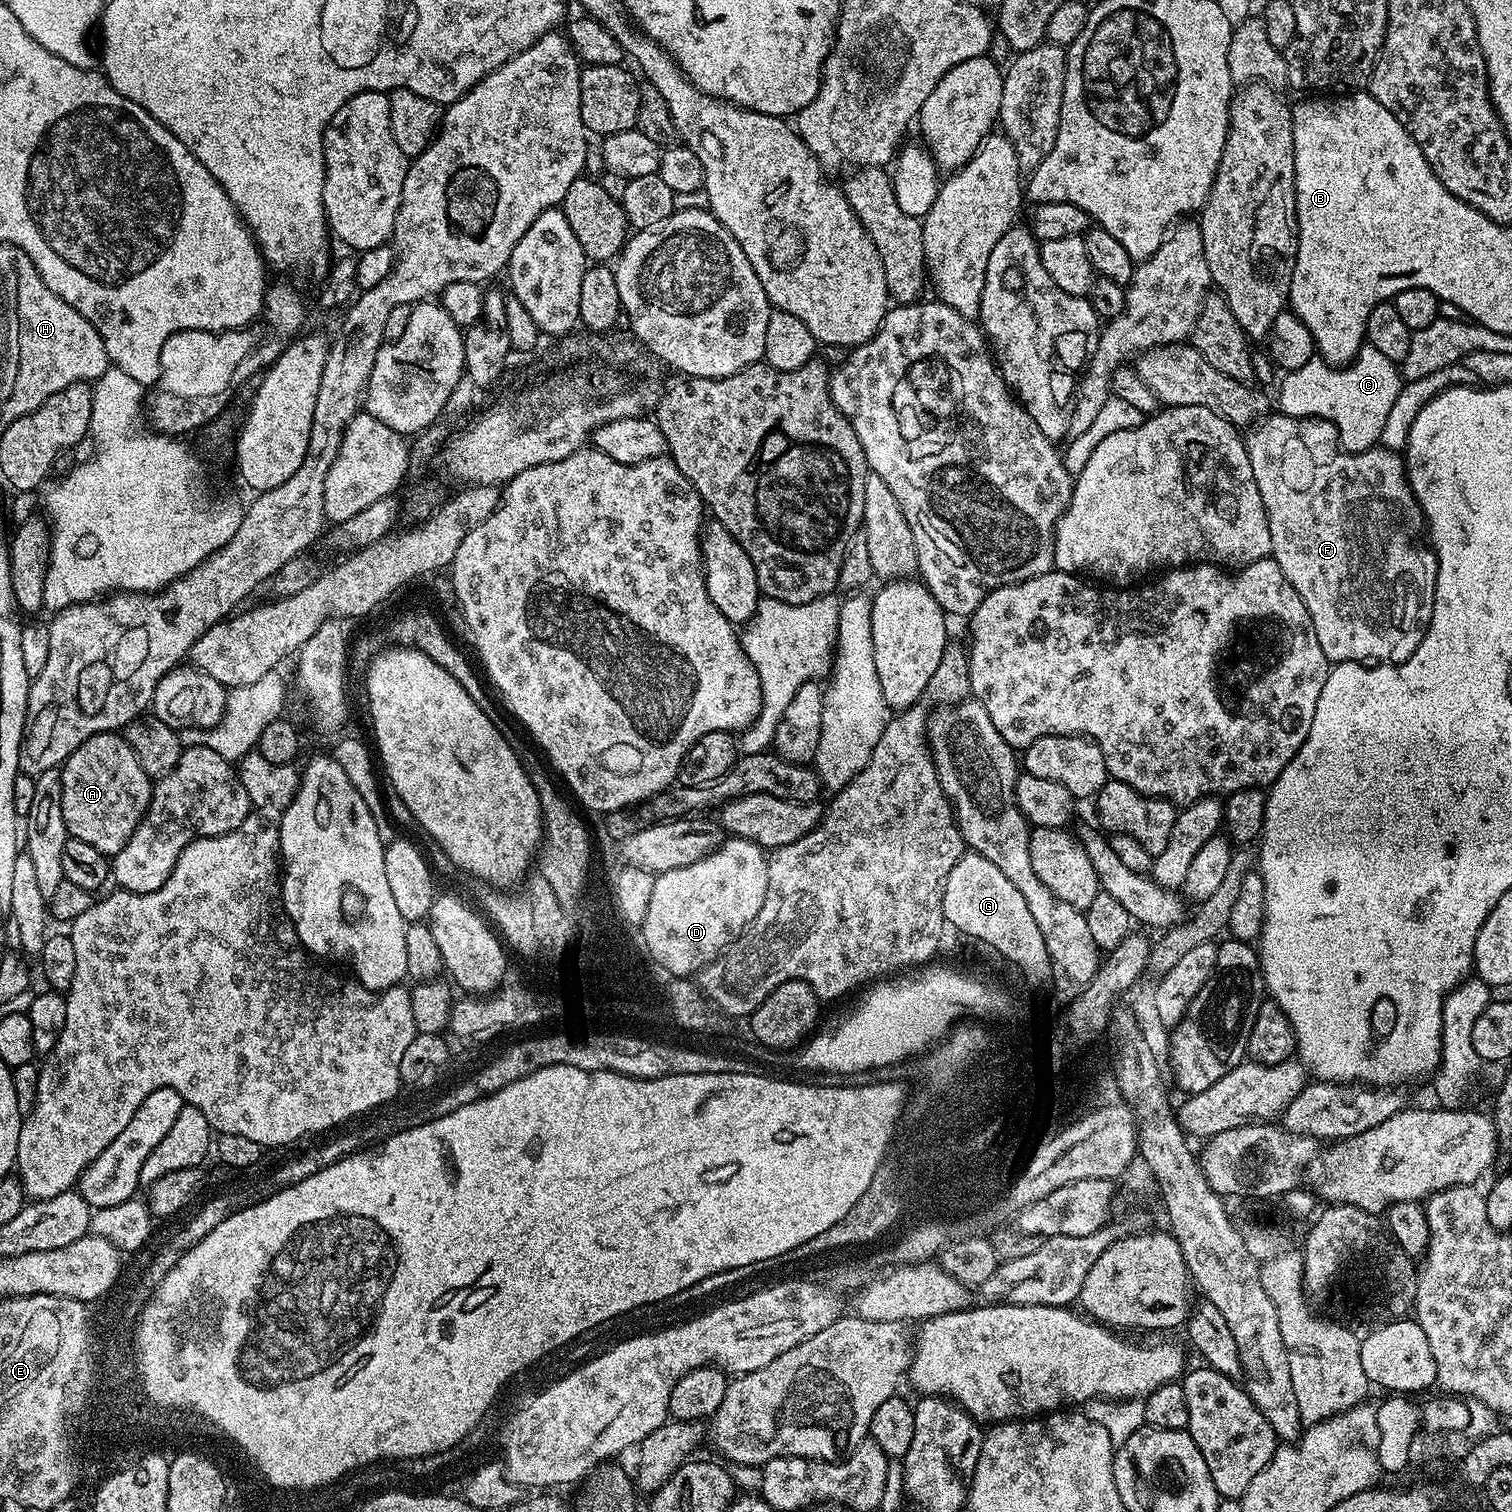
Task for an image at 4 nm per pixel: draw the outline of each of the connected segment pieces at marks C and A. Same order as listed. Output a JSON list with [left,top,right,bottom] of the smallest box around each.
[[1279,346,1402,452],[60,731,154,858]]

